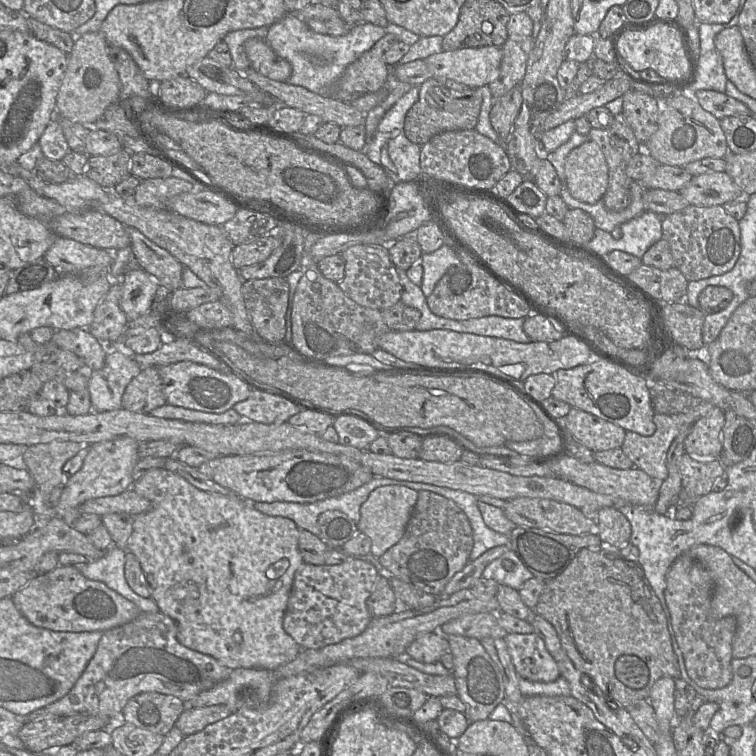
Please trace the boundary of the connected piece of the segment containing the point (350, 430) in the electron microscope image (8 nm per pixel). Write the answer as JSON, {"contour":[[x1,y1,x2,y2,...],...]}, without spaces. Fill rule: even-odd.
{"contour":[[342,415,335,419,333,426,338,433,339,443,358,449,368,449,380,434,373,425,357,415]]}

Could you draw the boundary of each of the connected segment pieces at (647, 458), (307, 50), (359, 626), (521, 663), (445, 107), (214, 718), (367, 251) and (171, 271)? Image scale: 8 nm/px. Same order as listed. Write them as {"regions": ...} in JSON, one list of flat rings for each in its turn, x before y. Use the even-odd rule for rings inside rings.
{"regions":[[[697,401,687,411,665,415,655,413,653,421,656,430,651,436,642,436,632,431,626,431,624,442,621,446,624,454,633,462,634,466,646,472,653,479,662,482,668,476,667,453,673,440,684,430,690,428,698,419,710,415,714,405,706,401]],[[290,14,269,27,263,26,231,31,224,36,223,40,228,46,232,58,232,66,238,72,243,73,250,66,244,48,246,40,261,38,279,57,290,63,292,73,287,79,287,83,302,86,314,93,327,97,327,88,340,78,348,65,368,51,386,33,395,35,398,41,402,41,409,46,419,39,417,34,394,24,382,27,364,21,358,25,351,26,348,33,342,36,331,36,327,35,327,33,325,21,316,19,303,21]],[[349,558,339,565,304,563,294,577,284,630,301,649,320,649,360,635,372,620,366,602,379,576,372,563,360,558]],[[536,632,506,633,503,639,520,677,535,682,552,682,560,677,556,661]],[[430,78,419,86,419,98,406,113,404,133,408,140,424,145,434,135,445,131,473,130,480,113,482,97,479,88,456,91,445,87,439,80]],[[212,705,199,708,187,708,181,713,175,727,178,728,184,736,188,736,203,730,206,726,220,721,233,712,226,705]],[[358,244,341,254,345,261,345,276,338,285,353,301,368,308,386,309,401,300,402,286,397,268,390,259,388,246]],[[126,226,126,231,130,237,135,263,154,277,161,288,162,295,183,287,184,265,178,259,137,228]]]}

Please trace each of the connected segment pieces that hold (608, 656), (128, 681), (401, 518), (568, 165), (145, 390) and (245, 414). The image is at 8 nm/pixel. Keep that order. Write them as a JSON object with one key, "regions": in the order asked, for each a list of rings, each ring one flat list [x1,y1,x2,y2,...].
{"regions":[[[582,548,561,574,546,581,535,613,554,626,575,667,593,680,612,707,628,708,640,700,649,701,652,686,658,679,680,677,678,659,659,598,646,580,638,560,625,559,617,549]],[[159,612,141,613,134,620,103,632,96,652,73,688,61,699,36,710,25,720,71,715,105,715,112,717,121,713,129,699,145,692,172,695,183,703,189,702,201,692,208,690,231,673,213,657,187,648,177,640,177,625,169,616]],[[385,485,374,489,360,508,358,531,371,540,371,554,382,556,402,538,413,508,417,502,418,491,405,486]],[[588,139,570,151,564,164,570,195,587,204,602,199,608,186,608,166,599,146]],[[156,366,142,368,127,385,122,397,123,408,141,414,149,414,166,403,162,380]],[[251,390,250,396,236,403,232,409,239,413,244,421,281,424,308,408,282,396]]]}

